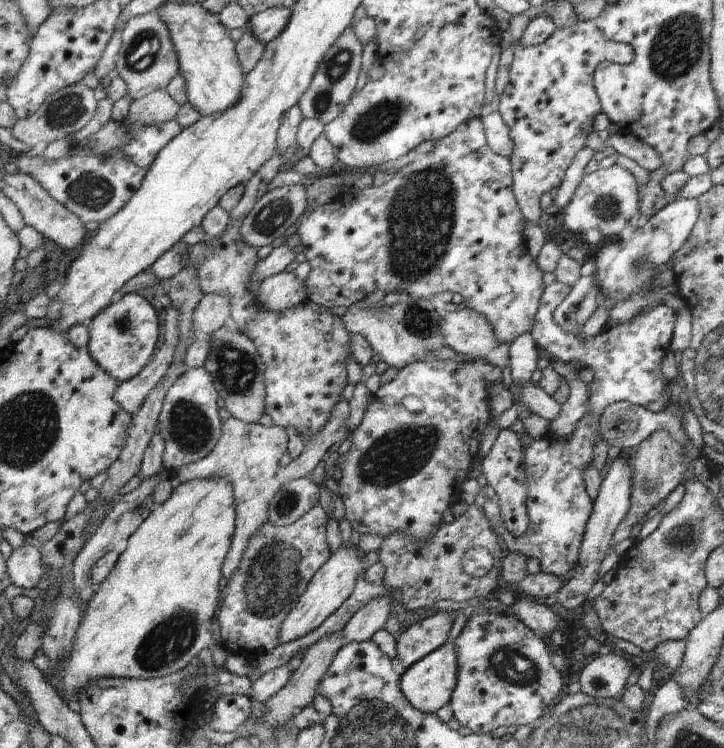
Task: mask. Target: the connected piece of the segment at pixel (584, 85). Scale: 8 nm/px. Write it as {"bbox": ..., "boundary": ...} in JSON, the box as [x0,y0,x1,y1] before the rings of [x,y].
{"bbox":[499,21,634,224],"boundary":[[[576,21],[570,27],[555,29],[550,37],[540,45],[524,45],[516,41],[514,61],[510,70],[510,79],[505,92],[500,96],[499,112],[510,128],[515,143],[513,156],[514,190],[519,206],[528,222],[540,224],[544,210],[541,209],[541,194],[547,192],[563,180],[565,168],[571,164],[575,152],[583,146],[583,140],[593,130],[593,116],[602,112],[599,108],[599,96],[592,82],[592,74],[601,62],[625,65],[633,60],[634,54],[629,45],[613,42],[603,36],[603,32],[592,21]]]}

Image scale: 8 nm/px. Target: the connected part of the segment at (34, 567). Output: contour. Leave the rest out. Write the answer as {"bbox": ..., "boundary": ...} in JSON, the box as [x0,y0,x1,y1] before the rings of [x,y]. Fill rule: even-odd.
{"bbox":[6,545,47,588],"boundary":[[[23,545],[12,551],[6,560],[11,580],[18,587],[35,588],[47,574],[40,548]]]}

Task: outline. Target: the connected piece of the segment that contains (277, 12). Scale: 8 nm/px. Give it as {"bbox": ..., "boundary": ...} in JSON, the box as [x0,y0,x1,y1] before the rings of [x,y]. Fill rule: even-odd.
{"bbox":[250,7,293,43],"boundary":[[[275,7],[250,18],[250,31],[262,43],[270,43],[288,28],[293,11],[285,7]]]}

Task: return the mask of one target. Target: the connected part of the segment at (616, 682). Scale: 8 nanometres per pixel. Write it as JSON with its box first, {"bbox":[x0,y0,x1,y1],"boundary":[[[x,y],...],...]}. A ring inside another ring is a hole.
{"bbox":[579,651,633,697],"boundary":[[[608,651],[589,659],[579,674],[580,691],[592,697],[619,696],[633,666]]]}

